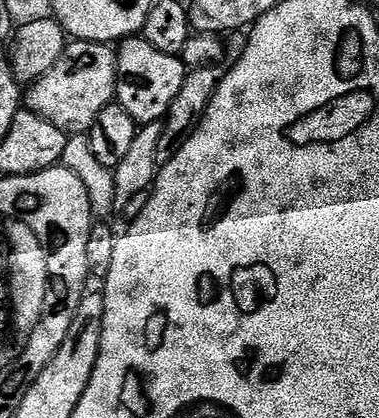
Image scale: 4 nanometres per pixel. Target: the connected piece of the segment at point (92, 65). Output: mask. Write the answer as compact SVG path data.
M69 40L64 46L64 53L42 79L38 79L33 85L27 86L22 101L27 112L37 113L46 123L52 123L54 127L63 129L72 135L84 135L92 128L98 115L108 105L113 104L116 96L116 54L111 44L103 45L97 41Z

